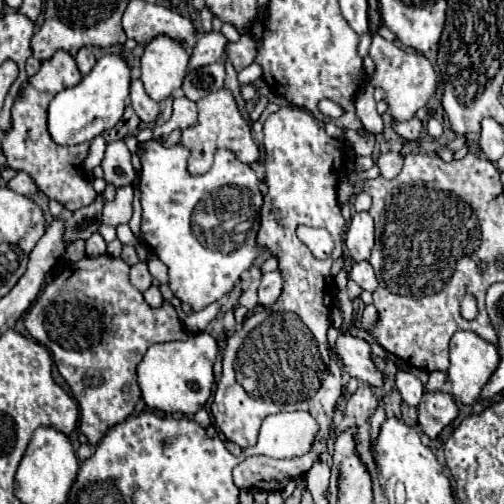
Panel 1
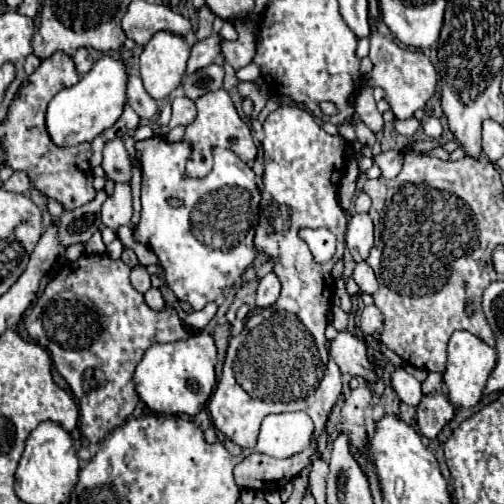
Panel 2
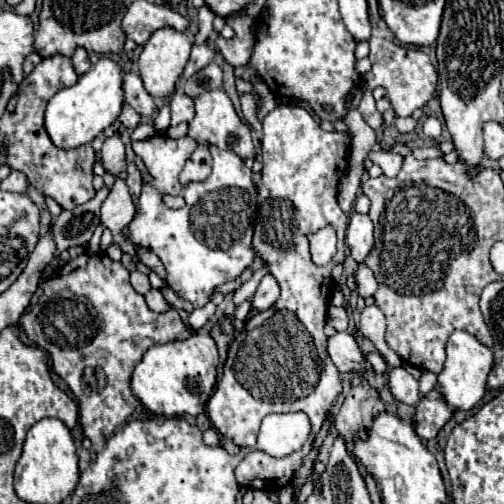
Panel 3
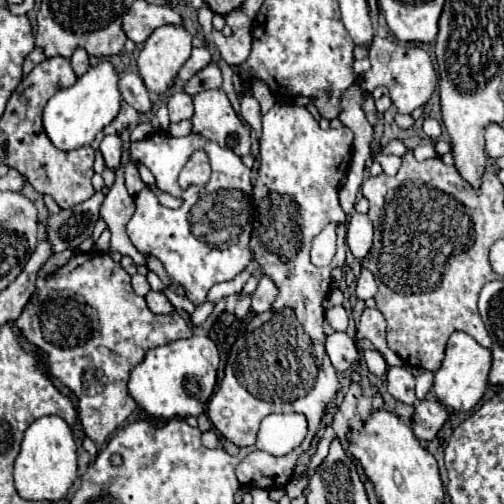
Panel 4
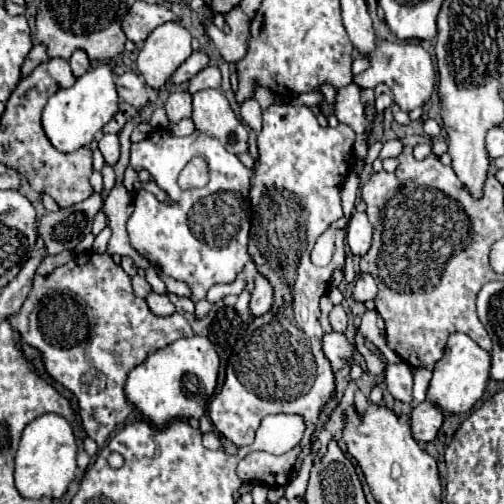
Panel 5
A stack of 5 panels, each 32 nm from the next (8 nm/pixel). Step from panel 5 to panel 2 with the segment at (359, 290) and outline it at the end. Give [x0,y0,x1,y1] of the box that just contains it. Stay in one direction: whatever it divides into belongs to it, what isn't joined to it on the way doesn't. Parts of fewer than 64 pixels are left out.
[352,262,378,294]

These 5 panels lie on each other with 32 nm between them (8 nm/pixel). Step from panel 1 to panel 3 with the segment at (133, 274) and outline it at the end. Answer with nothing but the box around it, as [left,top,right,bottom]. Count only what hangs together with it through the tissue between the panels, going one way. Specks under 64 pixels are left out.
[130,270,150,294]

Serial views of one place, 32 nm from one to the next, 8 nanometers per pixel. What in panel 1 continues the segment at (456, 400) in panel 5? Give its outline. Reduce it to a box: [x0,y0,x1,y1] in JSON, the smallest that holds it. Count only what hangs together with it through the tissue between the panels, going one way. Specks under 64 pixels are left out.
[448,330,500,404]

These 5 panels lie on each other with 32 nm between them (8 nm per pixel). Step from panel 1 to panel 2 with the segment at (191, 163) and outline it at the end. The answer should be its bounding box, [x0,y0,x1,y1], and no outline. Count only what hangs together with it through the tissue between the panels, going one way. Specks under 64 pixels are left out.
[184,88,258,178]

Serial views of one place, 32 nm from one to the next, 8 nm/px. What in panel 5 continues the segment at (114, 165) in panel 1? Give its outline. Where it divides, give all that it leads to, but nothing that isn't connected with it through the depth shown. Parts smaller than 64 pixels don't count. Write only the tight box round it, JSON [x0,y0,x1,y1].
[98,134,120,166]

